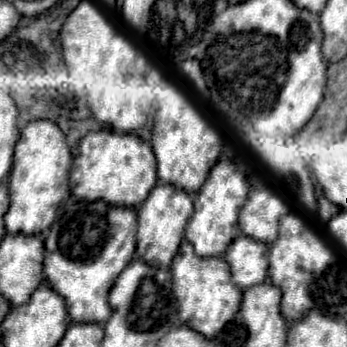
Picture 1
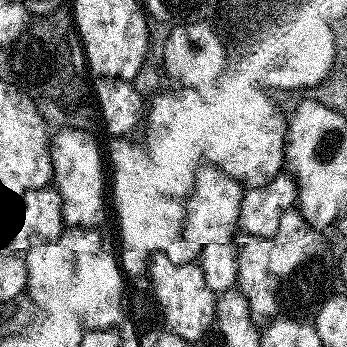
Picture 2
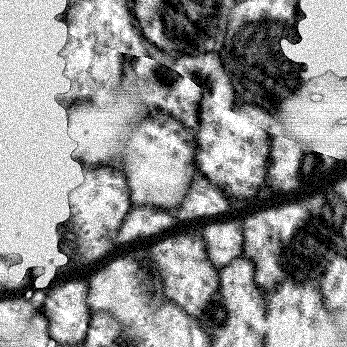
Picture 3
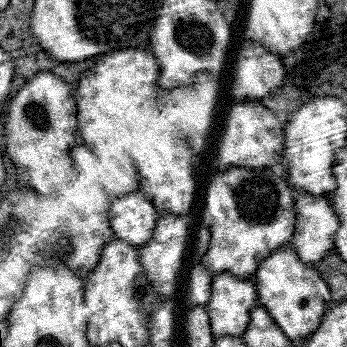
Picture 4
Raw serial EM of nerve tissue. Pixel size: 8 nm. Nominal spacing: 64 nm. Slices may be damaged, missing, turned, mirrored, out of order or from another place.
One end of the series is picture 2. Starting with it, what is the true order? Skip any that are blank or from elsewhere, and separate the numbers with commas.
2, 1, 3, 4

